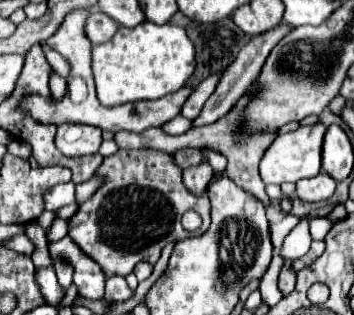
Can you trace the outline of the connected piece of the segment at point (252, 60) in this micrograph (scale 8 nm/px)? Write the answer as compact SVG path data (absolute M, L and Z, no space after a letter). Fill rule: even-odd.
M282 22L282 24L278 24L276 28L272 28L270 32L264 32L264 34L260 34L260 36L254 36L254 38L248 42L248 46L244 46L244 50L240 50L240 54L238 54L238 58L232 62L232 66L228 66L228 68L224 70L224 74L222 74L222 78L220 78L220 82L218 82L218 86L216 86L212 98L208 98L208 102L204 104L200 116L192 120L192 128L212 124L212 122L216 122L220 116L228 114L228 110L232 110L232 106L240 100L240 96L246 92L246 88L250 88L250 84L254 82L254 78L256 78L256 74L260 72L260 68L264 66L264 62L266 62L270 50L272 50L290 30L292 30L292 26L288 26L286 22Z

